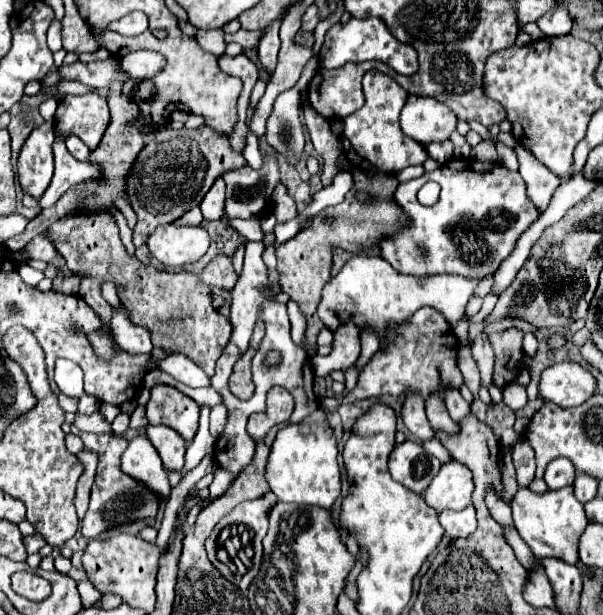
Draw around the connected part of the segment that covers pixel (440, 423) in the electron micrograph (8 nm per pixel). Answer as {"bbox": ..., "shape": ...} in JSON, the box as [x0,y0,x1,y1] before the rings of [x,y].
{"bbox":[427,395,457,433],"shape":[[[437,395],[429,397],[429,401],[427,401],[427,419],[429,419],[431,427],[437,431],[445,431],[445,433],[457,431],[457,423],[449,417],[443,401]]]}

